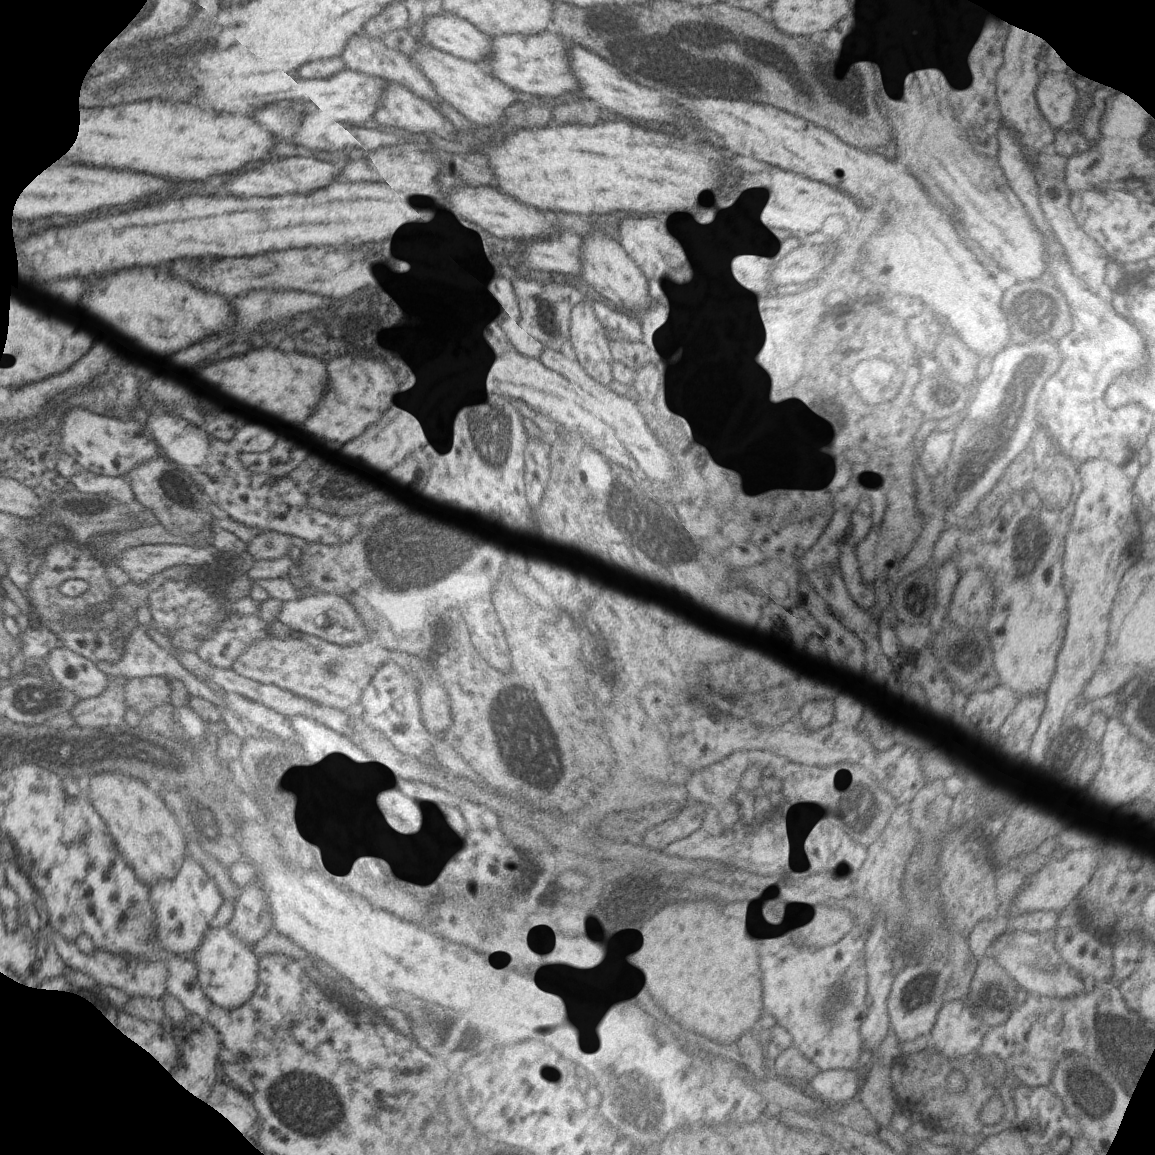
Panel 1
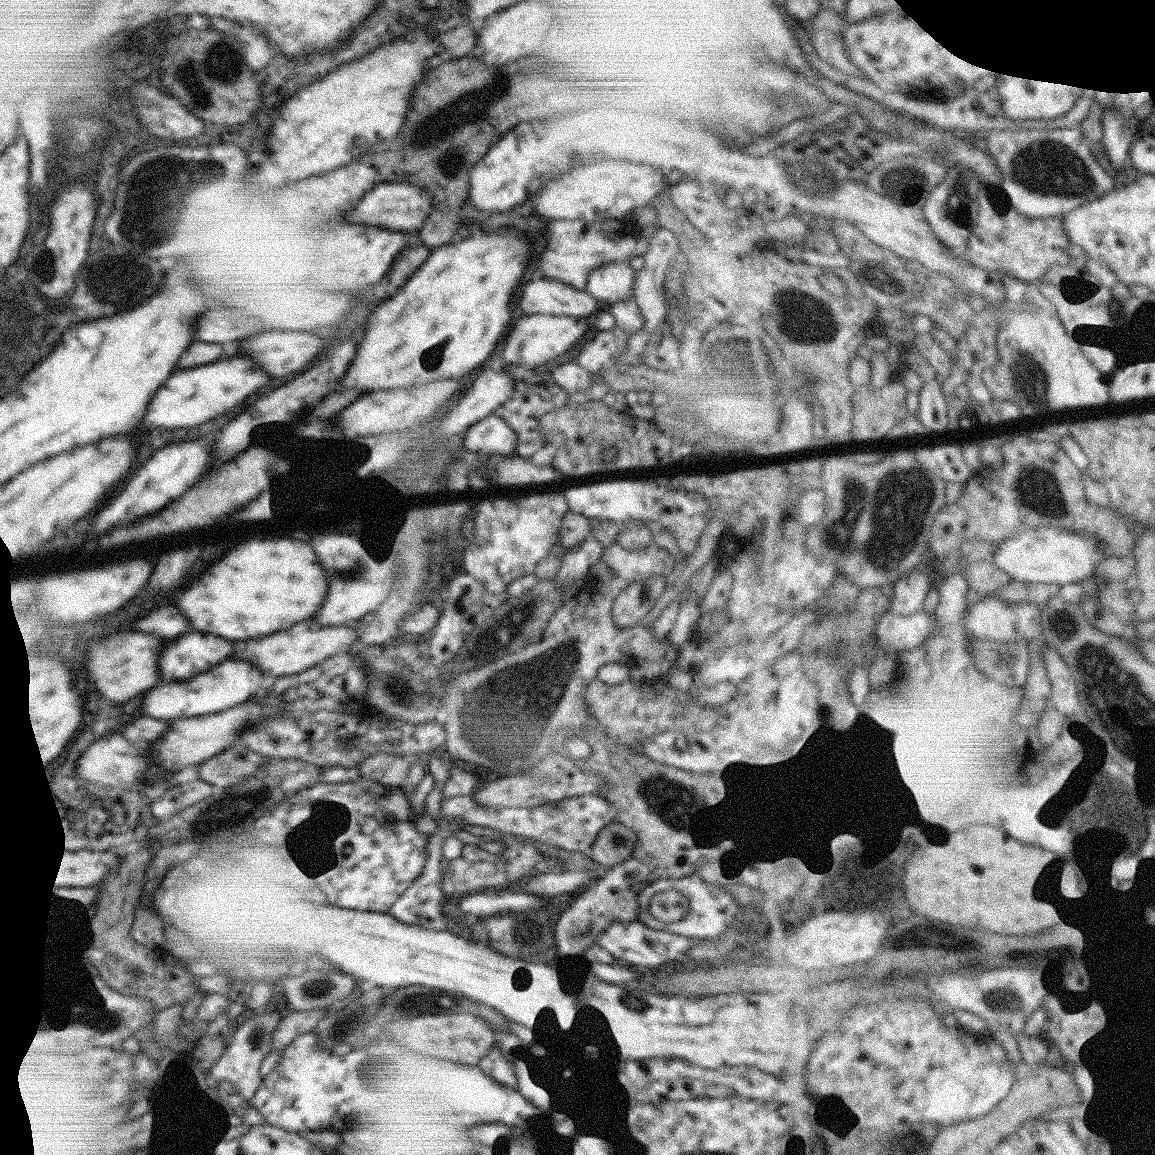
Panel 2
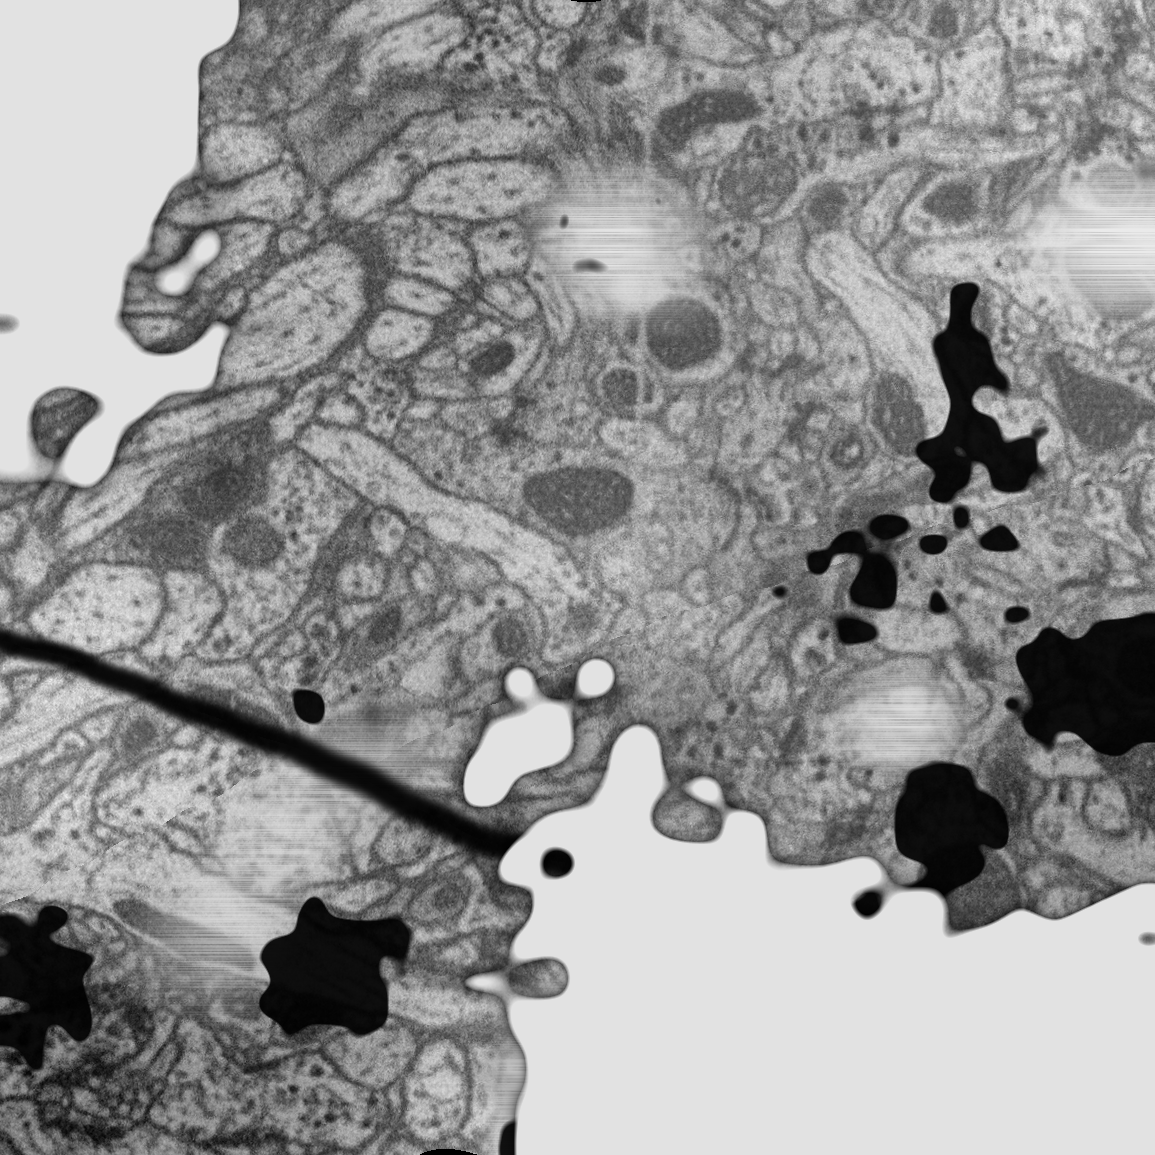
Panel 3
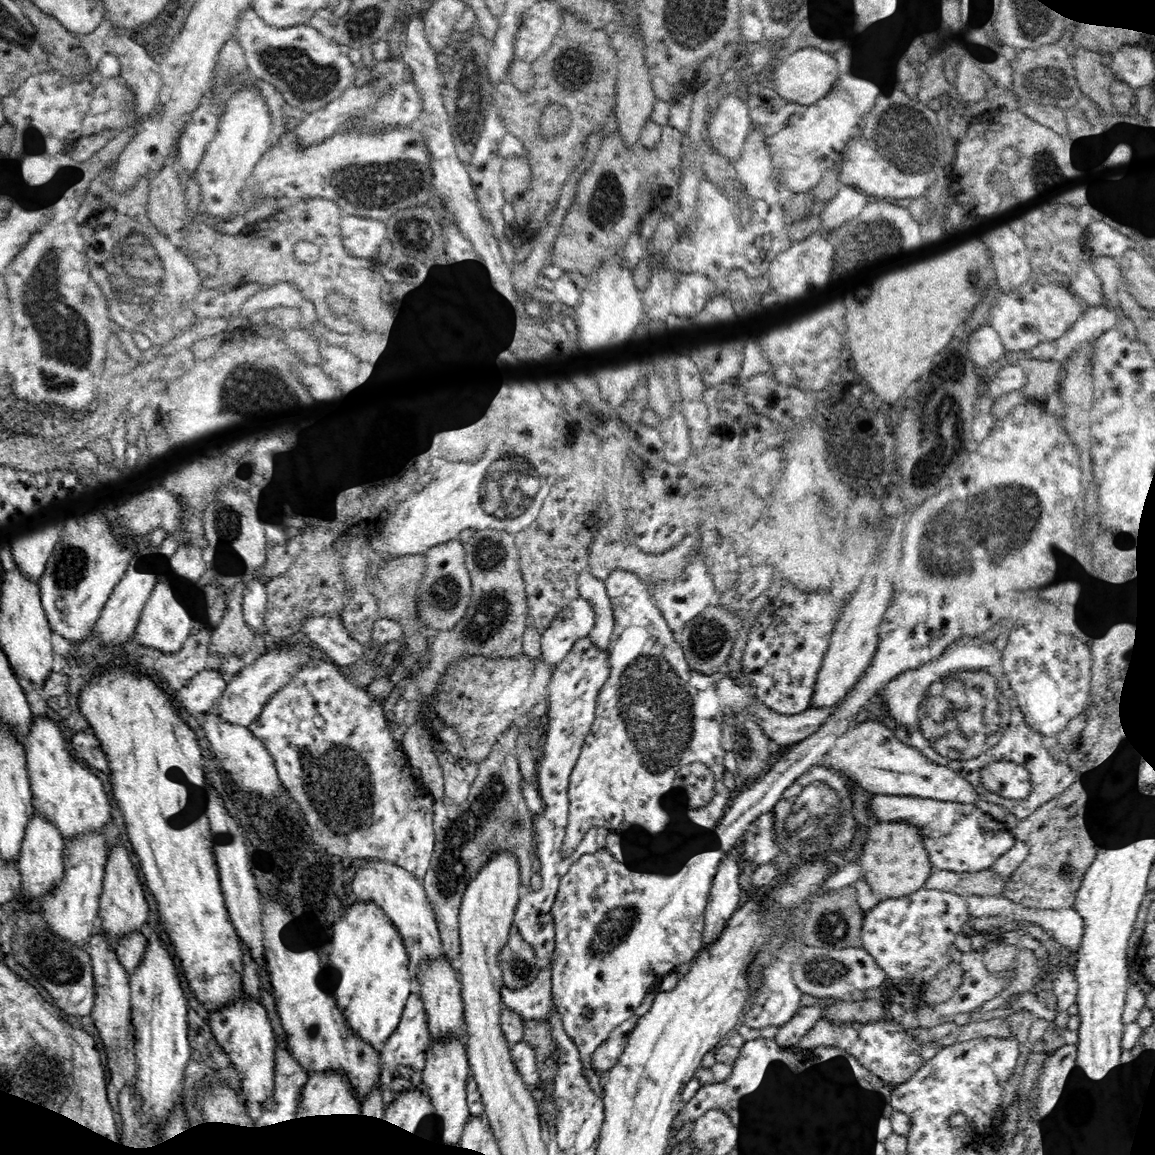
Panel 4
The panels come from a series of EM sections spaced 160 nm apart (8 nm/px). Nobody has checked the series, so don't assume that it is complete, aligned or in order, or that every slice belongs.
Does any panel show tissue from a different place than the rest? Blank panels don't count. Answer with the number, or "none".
none

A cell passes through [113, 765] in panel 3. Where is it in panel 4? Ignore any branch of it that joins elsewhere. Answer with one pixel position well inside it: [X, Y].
[519, 962]

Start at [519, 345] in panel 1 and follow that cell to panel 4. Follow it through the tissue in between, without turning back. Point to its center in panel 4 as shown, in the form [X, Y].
[202, 694]

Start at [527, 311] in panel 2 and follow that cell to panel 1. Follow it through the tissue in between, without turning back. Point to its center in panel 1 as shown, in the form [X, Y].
[652, 245]

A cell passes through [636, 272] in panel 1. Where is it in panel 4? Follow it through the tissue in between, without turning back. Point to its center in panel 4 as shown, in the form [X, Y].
[165, 626]

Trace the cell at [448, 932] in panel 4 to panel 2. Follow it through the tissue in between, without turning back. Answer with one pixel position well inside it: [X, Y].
[393, 690]

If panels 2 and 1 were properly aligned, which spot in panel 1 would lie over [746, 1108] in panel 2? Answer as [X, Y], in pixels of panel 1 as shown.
[391, 1050]

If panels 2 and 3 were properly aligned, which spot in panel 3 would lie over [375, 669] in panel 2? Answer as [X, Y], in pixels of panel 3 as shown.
[217, 695]

